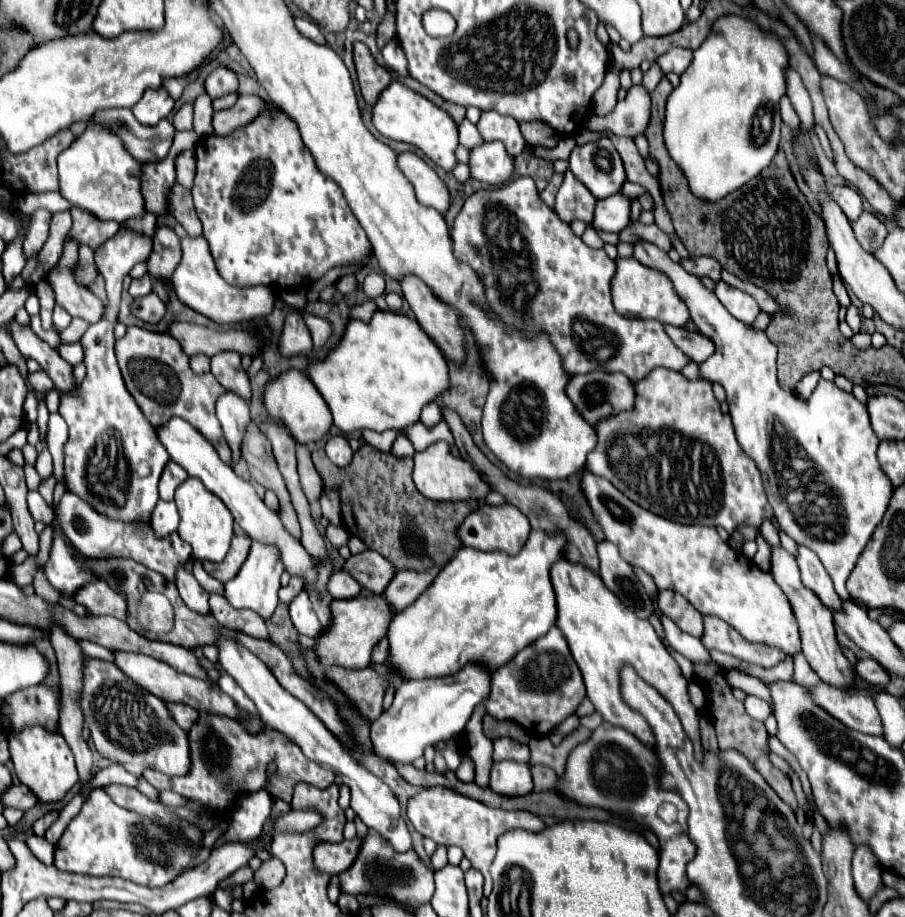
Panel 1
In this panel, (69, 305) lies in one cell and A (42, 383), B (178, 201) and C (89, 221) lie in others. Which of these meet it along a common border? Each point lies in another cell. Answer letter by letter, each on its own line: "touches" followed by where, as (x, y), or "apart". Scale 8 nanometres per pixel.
A: apart
B: apart
C: touches (74, 240)

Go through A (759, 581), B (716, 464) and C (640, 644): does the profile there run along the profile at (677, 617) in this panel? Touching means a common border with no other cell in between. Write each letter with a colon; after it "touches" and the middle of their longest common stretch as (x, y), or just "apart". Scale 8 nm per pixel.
A: touches (684, 598)
B: apart
C: apart

